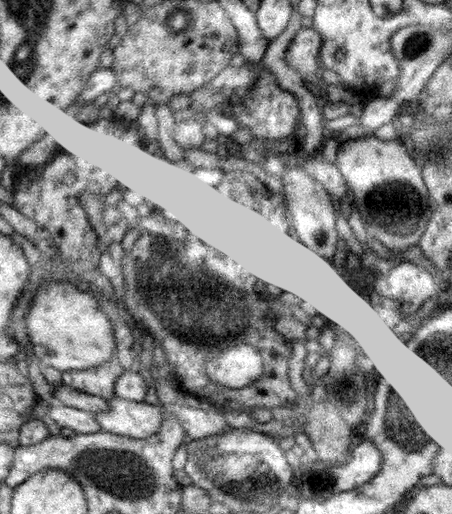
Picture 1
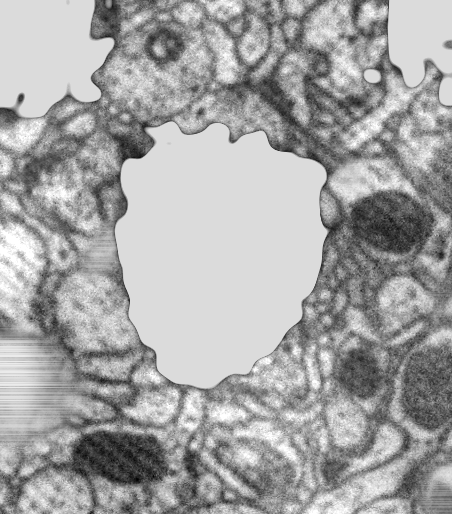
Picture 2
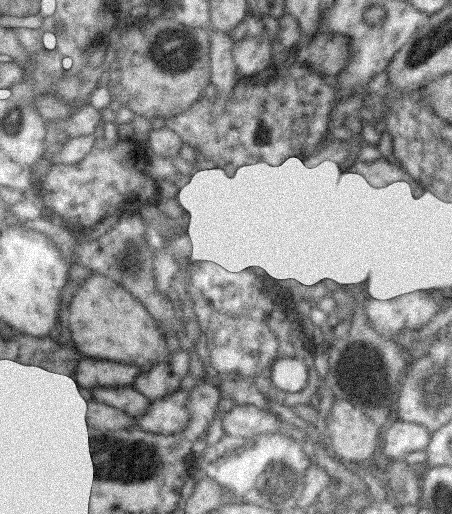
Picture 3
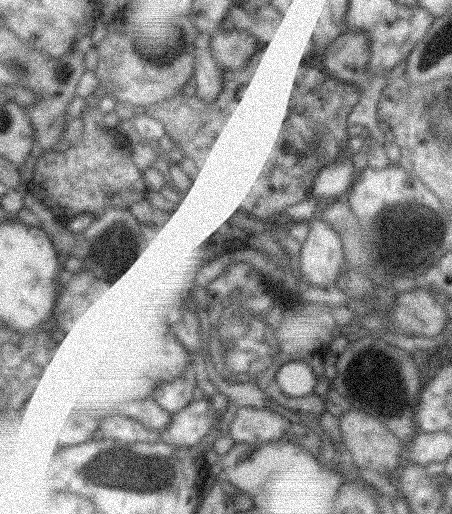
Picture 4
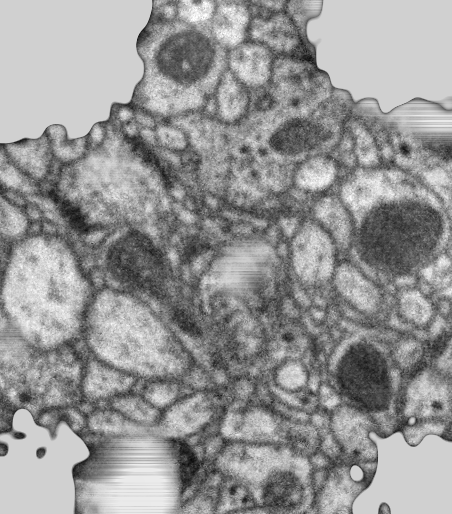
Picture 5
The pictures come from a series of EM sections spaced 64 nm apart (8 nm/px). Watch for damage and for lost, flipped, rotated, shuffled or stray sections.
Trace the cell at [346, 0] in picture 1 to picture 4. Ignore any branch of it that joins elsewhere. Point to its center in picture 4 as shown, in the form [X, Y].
[392, 29]

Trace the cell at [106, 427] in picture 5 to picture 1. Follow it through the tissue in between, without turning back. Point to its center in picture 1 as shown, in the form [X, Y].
[81, 423]

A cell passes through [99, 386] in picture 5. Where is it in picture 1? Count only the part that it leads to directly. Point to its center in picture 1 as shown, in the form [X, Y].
[100, 382]

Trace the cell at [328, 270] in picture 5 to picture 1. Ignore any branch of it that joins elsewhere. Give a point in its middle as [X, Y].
[314, 214]

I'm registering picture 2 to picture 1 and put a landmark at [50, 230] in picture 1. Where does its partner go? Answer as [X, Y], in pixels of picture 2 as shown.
[62, 215]

